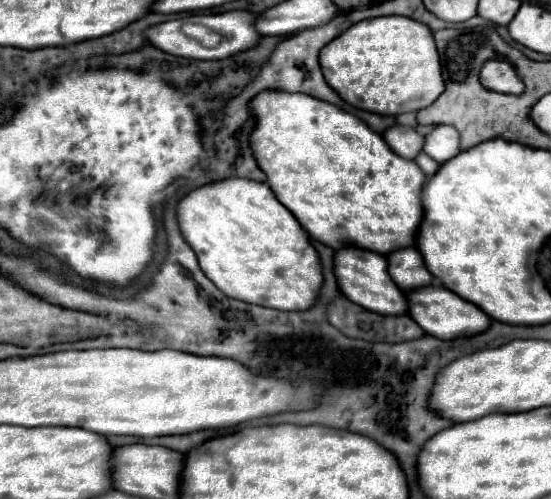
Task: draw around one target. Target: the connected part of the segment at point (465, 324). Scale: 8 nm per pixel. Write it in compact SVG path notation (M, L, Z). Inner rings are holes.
M441 285L409 291L407 299L411 319L415 319L427 335L435 335L437 339L459 339L459 335L479 335L479 331L487 331L487 327L491 325L491 319L477 305L461 299L459 295L447 291Z

